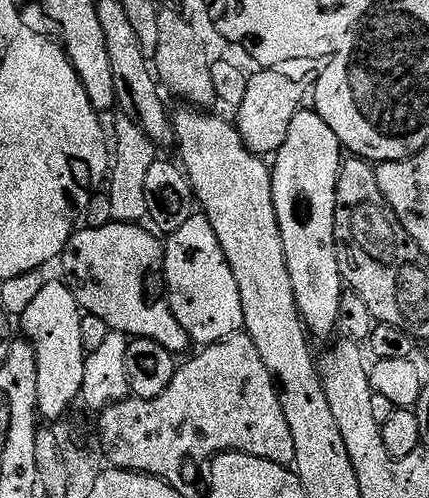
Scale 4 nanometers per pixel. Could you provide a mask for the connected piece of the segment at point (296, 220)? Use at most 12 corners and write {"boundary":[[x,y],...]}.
{"boundary":[[314,111],[270,166],[294,300],[309,335],[337,333],[342,147]]}

